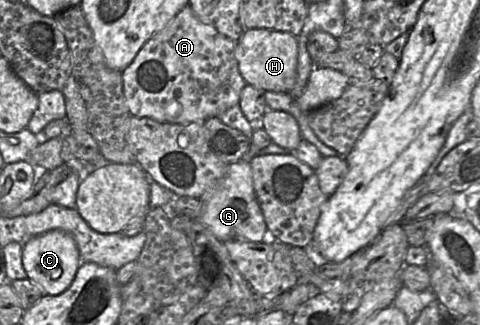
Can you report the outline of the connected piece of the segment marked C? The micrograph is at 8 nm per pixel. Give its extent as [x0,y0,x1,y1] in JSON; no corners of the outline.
[22,230,81,295]

